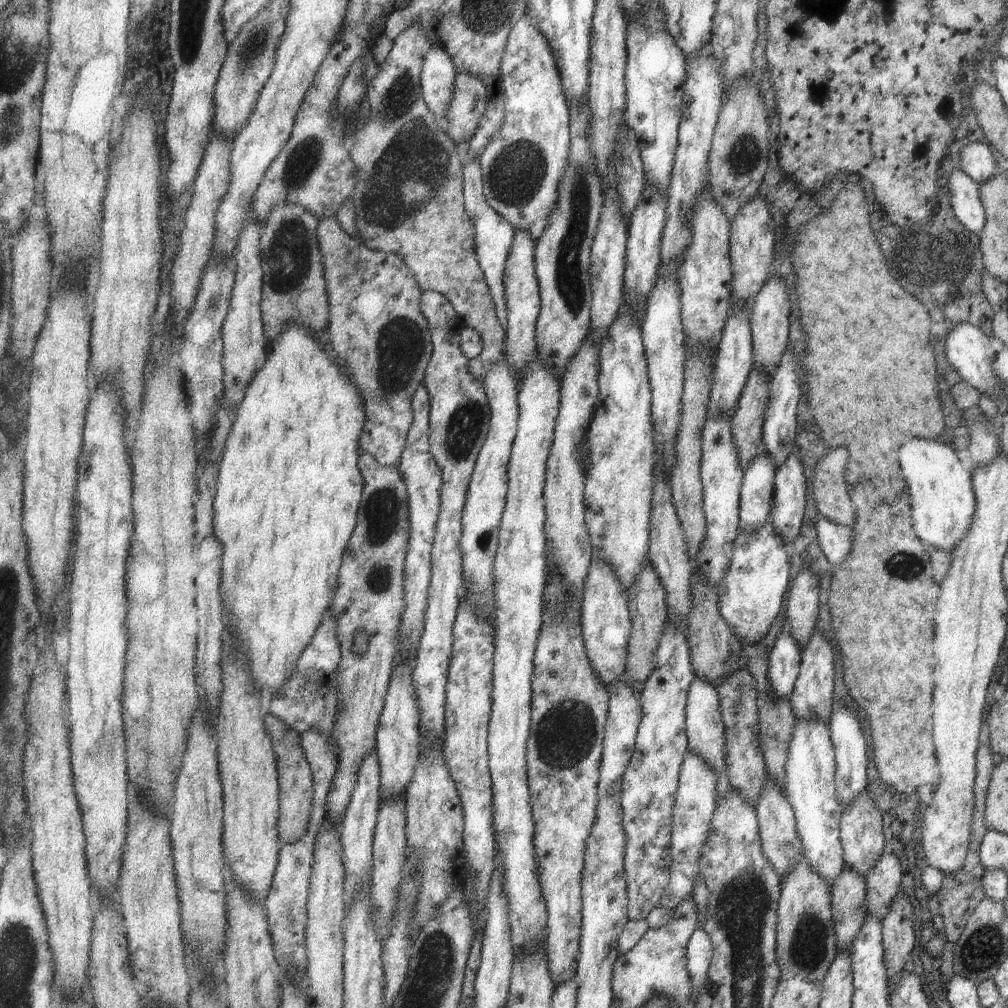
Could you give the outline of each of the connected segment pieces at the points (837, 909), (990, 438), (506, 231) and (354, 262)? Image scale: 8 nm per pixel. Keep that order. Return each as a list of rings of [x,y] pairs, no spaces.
[[[844,865],[831,884],[830,896],[835,945],[839,950],[848,950],[866,914],[864,876]]]
[[[978,409],[963,413],[964,426],[969,428],[968,452],[971,458],[971,469],[989,464],[999,454],[1000,442],[991,424],[981,418],[984,416]]]
[[[464,153],[465,180],[464,180],[464,197],[466,198],[466,208],[470,213],[475,226],[475,243],[478,261],[484,271],[486,281],[490,286],[490,292],[496,304],[496,313],[498,320],[503,326],[509,324],[510,308],[507,305],[507,286],[505,282],[506,261],[510,257],[510,251],[514,244],[516,229],[511,222],[499,214],[487,200],[485,196],[485,178],[483,177],[482,165],[480,160],[473,160]]]
[[[338,214],[319,219],[318,240],[330,300],[328,344],[339,364],[354,378],[367,404],[367,426],[363,430],[360,451],[373,456],[383,466],[399,466],[414,424],[414,395],[424,384],[434,355],[432,332],[422,311],[423,288],[401,254],[374,250],[351,237],[341,229]]]

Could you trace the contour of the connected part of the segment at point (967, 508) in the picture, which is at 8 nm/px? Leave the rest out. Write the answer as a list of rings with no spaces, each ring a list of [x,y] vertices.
[[[907,438],[897,452],[897,460],[909,490],[909,496],[904,494],[904,501],[909,502],[911,498],[913,502],[913,508],[909,508],[909,516],[915,536],[927,544],[933,544],[935,550],[949,554],[971,528],[975,494],[971,488],[970,470],[961,468],[951,448],[921,438]]]

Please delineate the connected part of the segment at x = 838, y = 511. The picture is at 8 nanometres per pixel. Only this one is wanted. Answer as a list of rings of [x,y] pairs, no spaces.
[[[845,448],[829,449],[813,466],[813,501],[820,516],[833,524],[851,528],[855,512],[848,496],[849,485],[843,479],[847,454]]]

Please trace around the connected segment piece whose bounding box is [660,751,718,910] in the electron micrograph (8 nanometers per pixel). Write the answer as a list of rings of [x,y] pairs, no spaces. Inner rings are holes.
[[[687,752],[684,756],[680,784],[674,807],[674,825],[671,828],[671,883],[663,894],[662,906],[672,910],[679,908],[685,900],[694,898],[695,882],[700,878],[697,858],[701,856],[701,846],[709,832],[709,820],[717,807],[718,773],[698,753]]]

